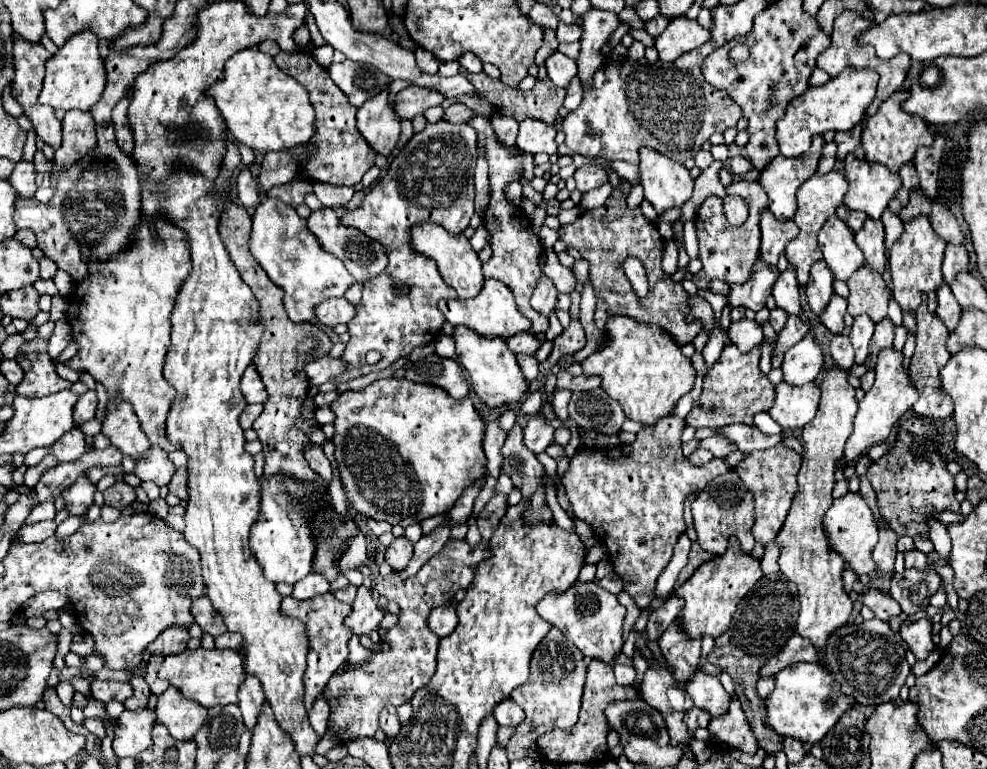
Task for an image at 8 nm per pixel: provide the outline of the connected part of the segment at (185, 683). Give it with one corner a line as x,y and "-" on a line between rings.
186,649
184,653
178,655
168,655
164,657
164,663
158,671
160,679
170,681
184,697
200,703
202,707
210,709
216,705
230,705
238,703
238,687
244,681
244,667
242,667
242,655
232,649
196,649
190,651

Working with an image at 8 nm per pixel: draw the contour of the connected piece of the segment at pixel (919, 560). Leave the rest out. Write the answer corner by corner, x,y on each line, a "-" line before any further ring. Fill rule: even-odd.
912,551
912,553
904,553
904,557
906,557
906,567
910,567
910,569
926,569
926,565
928,565
928,559
926,559
926,555
924,553
920,553
920,551

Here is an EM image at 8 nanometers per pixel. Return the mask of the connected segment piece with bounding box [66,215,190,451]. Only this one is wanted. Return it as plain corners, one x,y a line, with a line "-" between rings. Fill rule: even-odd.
142,215
142,223
138,229
138,237
134,245
126,253
118,253
104,263
90,263
86,279
76,287
74,299
68,307
68,323
72,327
72,341
78,351
72,359
66,361
78,373
92,375
98,383
104,385
110,397
122,395
134,407
142,423
142,431
148,435
152,445
162,447
164,451
178,451
180,445
174,445
166,437
166,417
170,413
170,405
174,401
174,387
164,379
162,367
166,353
170,349
170,313
174,309
174,301
182,281
190,275
190,247
186,245
186,233
168,221
156,221
158,237
154,239
148,227
146,217

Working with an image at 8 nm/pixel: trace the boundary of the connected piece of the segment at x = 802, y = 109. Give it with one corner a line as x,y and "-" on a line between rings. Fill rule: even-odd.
844,69
838,77
830,79
826,85
810,87
806,93
790,101
784,117
776,125
776,141
780,153
786,157
800,157
810,149
810,141
814,135
822,135
826,131
848,131
856,123
864,119
866,107
876,97
878,73
872,69

